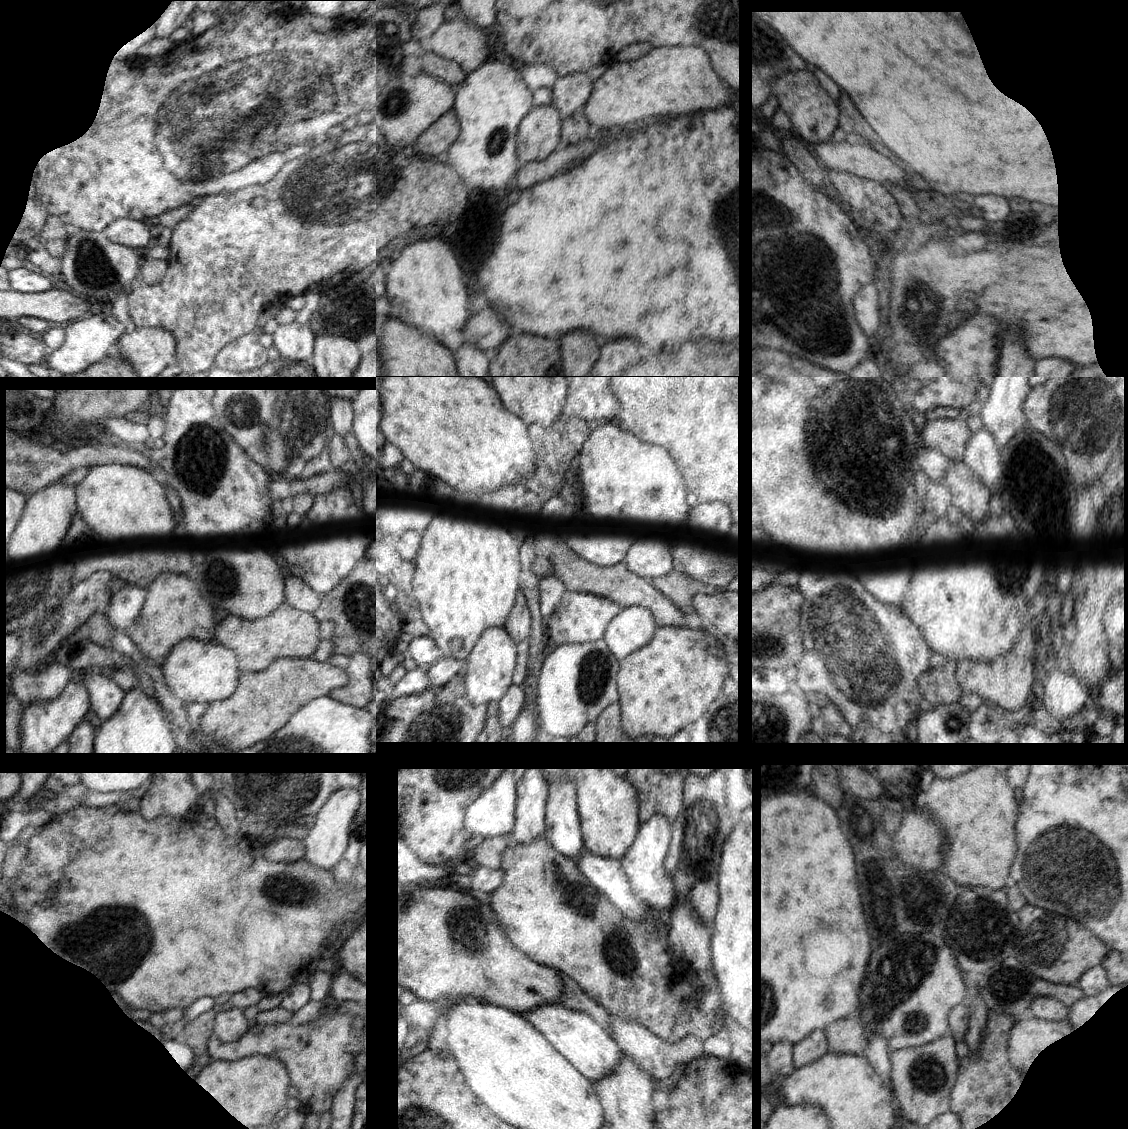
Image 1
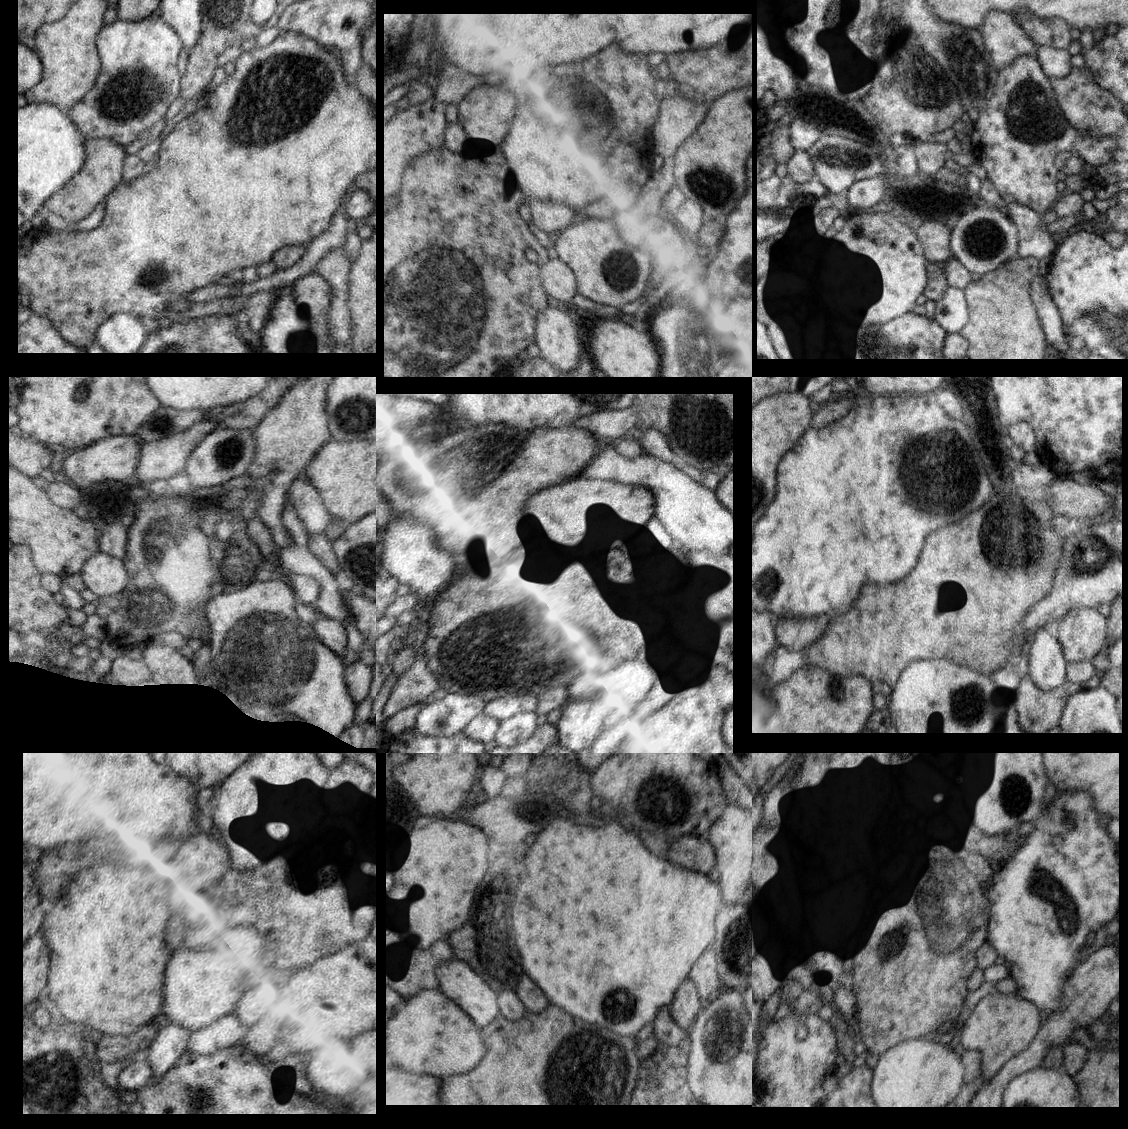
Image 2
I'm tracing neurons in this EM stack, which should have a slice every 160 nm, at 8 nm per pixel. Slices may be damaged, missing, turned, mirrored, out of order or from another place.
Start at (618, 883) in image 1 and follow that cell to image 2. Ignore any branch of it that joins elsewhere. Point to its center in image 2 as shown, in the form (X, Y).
(371, 1047)

